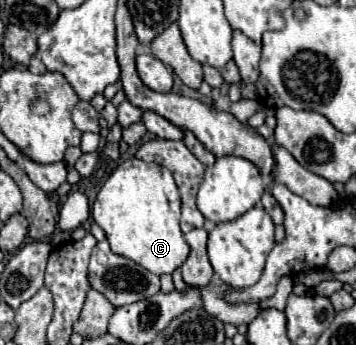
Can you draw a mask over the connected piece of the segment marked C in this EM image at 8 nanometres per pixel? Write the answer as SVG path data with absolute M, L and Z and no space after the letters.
M137 157L125 159L107 177L91 207L93 221L105 231L111 251L135 261L155 275L173 273L189 257L189 245L179 227L181 197L169 169Z

